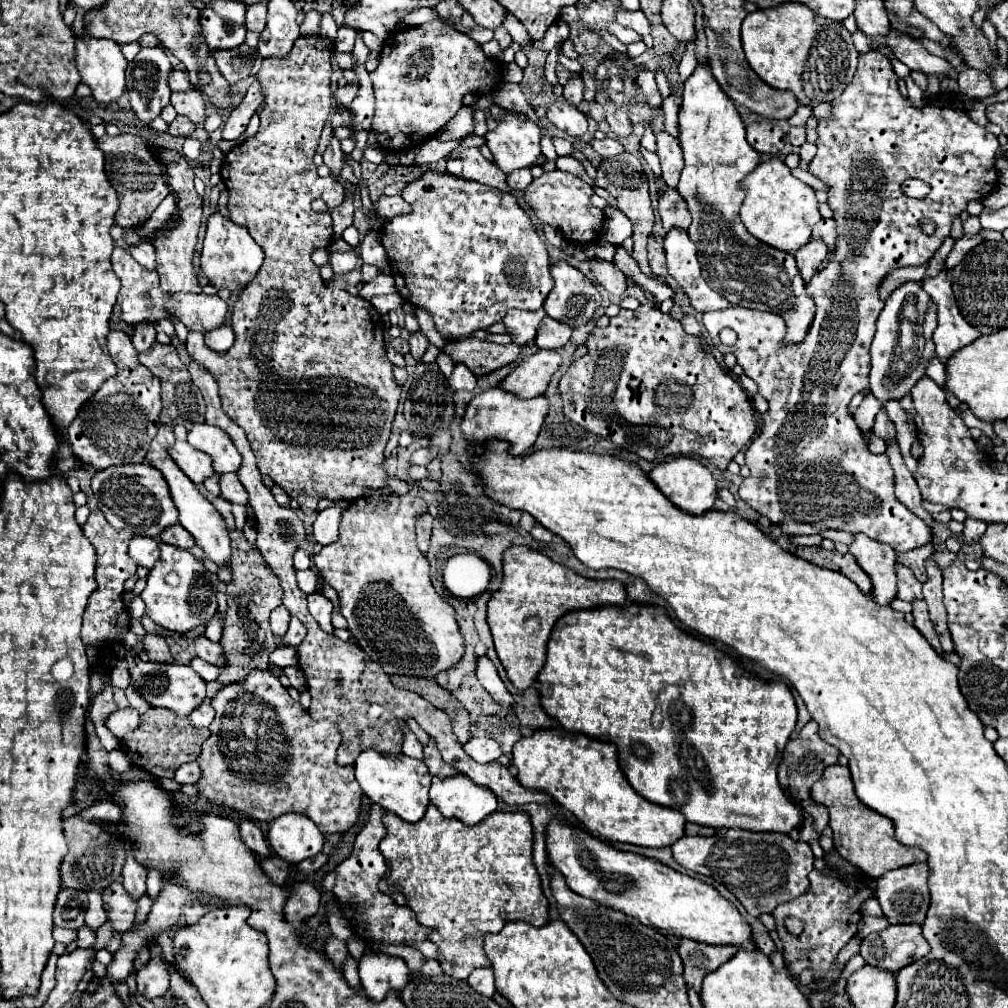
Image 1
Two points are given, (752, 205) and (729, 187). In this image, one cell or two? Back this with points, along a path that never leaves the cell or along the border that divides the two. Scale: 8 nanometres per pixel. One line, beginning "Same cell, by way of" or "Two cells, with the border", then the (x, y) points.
Two cells, with the border (762, 162), (740, 182), (741, 189), (745, 192), (745, 198), (741, 203), (739, 211), (741, 221), (756, 240), (779, 249), (779, 251), (794, 254)

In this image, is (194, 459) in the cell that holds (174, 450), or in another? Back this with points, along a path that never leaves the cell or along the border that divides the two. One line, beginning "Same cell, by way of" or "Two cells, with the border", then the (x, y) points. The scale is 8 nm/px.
Same cell, by way of (183, 457)

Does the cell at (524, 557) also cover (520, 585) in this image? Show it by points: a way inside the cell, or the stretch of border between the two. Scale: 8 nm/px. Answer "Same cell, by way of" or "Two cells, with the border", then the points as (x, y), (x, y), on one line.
Same cell, by way of (523, 572)

